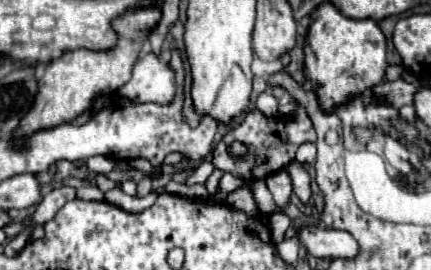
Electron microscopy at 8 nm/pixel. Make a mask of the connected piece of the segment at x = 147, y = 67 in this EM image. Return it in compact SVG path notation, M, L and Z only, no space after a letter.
M146 53L136 61L132 79L122 85L116 95L132 103L166 105L170 99L174 99L174 91L174 71L170 65L158 59L154 53Z

